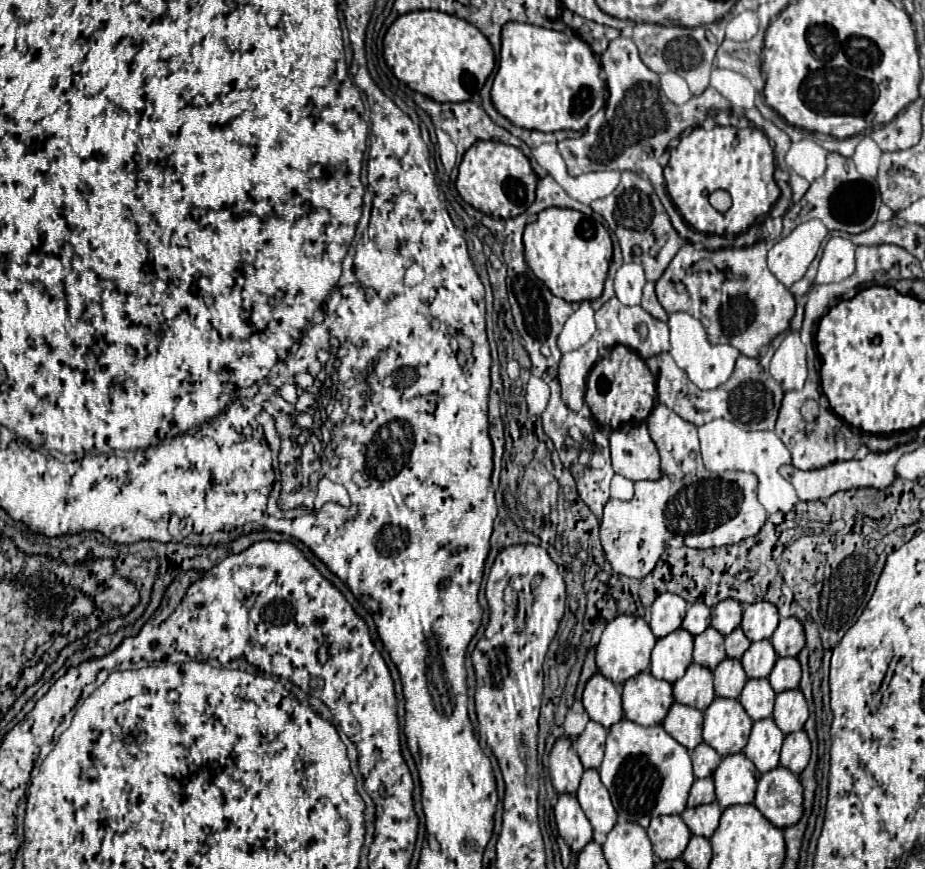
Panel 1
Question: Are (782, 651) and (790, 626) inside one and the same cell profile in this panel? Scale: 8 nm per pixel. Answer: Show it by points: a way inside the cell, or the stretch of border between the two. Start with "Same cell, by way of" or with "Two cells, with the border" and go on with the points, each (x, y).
Same cell, by way of (781, 635)

